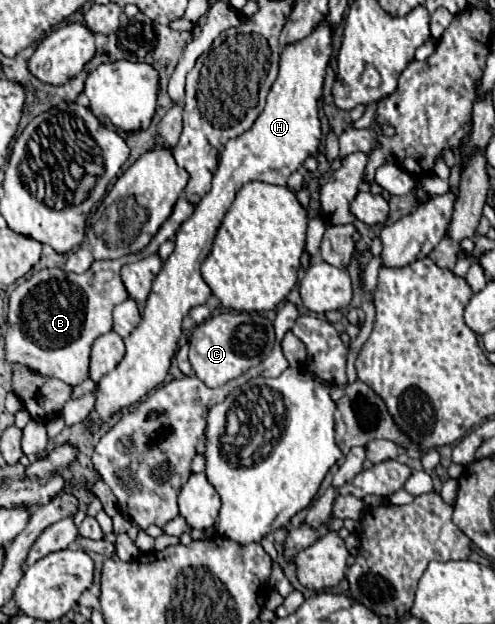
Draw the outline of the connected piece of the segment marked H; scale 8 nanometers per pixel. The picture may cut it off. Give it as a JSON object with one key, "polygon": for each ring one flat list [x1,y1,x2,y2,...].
{"polygon":[[327,16,323,22,319,22,315,26,315,30,299,40,299,42,291,42,287,46,283,46,281,50,281,64,279,64,279,76,273,82,269,94,267,94,267,104,263,114,255,120,255,124,243,132,239,138,233,138,225,144,225,150,221,154,221,162,219,162,219,170,213,178,213,188,199,200,195,212,191,214,191,218,187,218,181,228,177,230,175,236,175,250,173,254,163,262,161,272,157,274,157,278,153,280,153,290,147,298,147,306,143,310,143,320,141,324,125,338,125,356,123,360,115,366,115,370,111,370,109,374,105,374,99,384,97,384,97,392,95,392,95,406,93,410,87,414,87,428,91,432,101,430,103,424,107,424,117,412,137,404,143,396,147,396,151,390,155,390,159,384,163,384,165,376,169,374,169,366,171,366,171,358,177,350,177,342,183,334,181,322,187,316,187,312,193,306,205,304,207,298,211,296,211,288,205,284,205,280,201,278,201,264,207,258,207,254,211,252,211,244,213,238,231,206,231,202,235,200,235,194,241,190,243,184,259,180,259,182,267,182,267,184,275,184,275,186,287,186,287,178,299,170,305,162,305,158,313,156,319,148,321,142,321,124,319,124,319,108,317,102,321,98,323,92,323,80,325,80,325,72,327,72,327,64,333,52,333,28,327,22]]}

